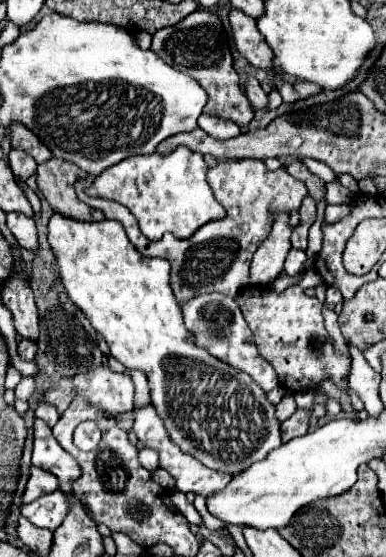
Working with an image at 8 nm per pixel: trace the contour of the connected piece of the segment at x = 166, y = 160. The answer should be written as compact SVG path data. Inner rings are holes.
M178 145L170 155L134 155L112 165L94 179L90 187L92 191L88 193L128 207L136 217L140 231L152 241L158 241L164 233L174 233L178 239L186 239L206 221L226 215L206 181L206 171L208 165L200 153L190 151L186 145Z

